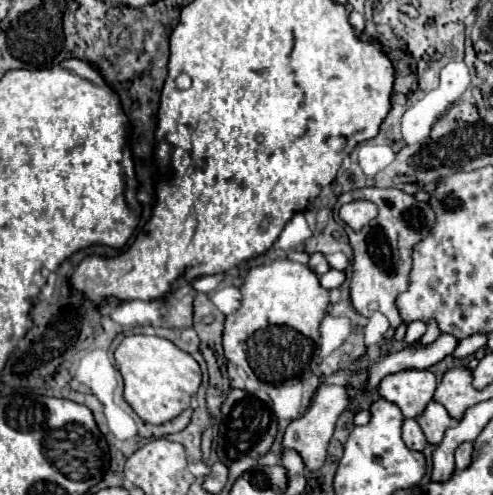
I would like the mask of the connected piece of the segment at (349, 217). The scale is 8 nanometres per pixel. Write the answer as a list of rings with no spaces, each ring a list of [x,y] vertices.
[[[355,200],[355,202],[349,202],[345,206],[341,206],[339,210],[339,218],[351,226],[355,232],[361,232],[361,228],[365,224],[369,224],[375,216],[377,216],[377,206],[369,200]]]

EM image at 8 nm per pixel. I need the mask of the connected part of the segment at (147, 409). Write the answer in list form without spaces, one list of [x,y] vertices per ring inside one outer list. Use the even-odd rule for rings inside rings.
[[[135,334],[123,338],[115,350],[115,360],[125,382],[123,396],[127,404],[149,424],[163,424],[179,416],[201,384],[199,364],[173,342],[159,336]]]

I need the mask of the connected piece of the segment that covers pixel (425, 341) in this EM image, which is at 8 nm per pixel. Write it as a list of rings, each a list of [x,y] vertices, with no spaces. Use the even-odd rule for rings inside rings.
[[[431,318],[429,322],[427,322],[427,332],[421,336],[421,344],[423,346],[429,346],[429,344],[433,344],[437,338],[441,336],[441,330],[439,330],[439,326],[437,326],[437,322]]]

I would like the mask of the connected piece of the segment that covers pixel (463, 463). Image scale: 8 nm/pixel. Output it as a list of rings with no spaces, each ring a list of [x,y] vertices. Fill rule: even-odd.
[[[463,442],[455,450],[455,466],[457,468],[467,468],[471,464],[471,452],[473,452],[473,444],[471,442]]]

